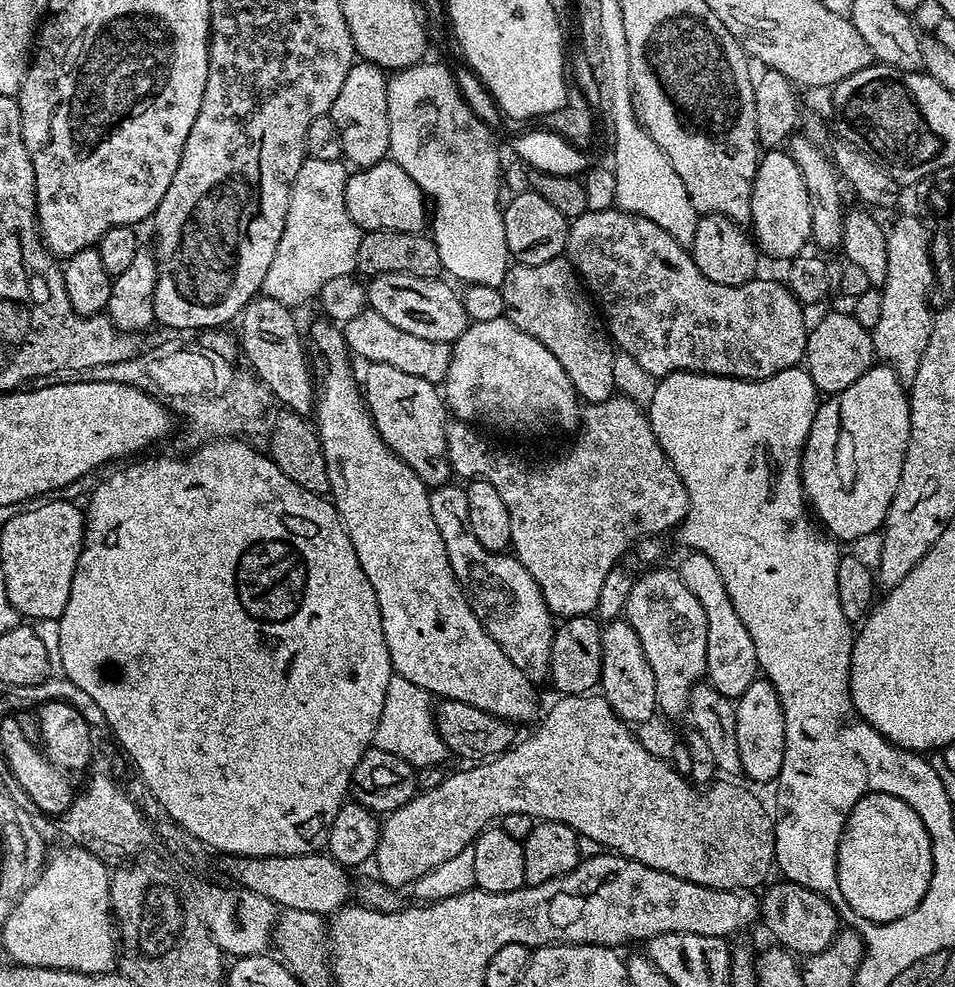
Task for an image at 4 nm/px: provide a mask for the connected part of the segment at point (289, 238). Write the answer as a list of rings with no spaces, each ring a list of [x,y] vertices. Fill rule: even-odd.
[[[305,157],[292,184],[286,226],[261,293],[291,308],[319,295],[321,287],[343,274],[354,274],[363,231],[349,216],[345,202],[348,170],[340,160]]]

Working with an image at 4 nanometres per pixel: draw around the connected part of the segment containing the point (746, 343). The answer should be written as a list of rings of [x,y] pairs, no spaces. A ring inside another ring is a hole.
[[[616,206],[601,212],[586,211],[568,225],[566,256],[572,261],[577,276],[586,285],[591,299],[598,305],[613,345],[623,355],[634,358],[634,362],[638,362],[638,366],[642,366],[646,374],[663,378],[675,372],[702,372],[705,376],[729,376],[735,380],[765,380],[782,370],[797,367],[804,359],[810,324],[809,321],[804,321],[805,309],[800,301],[792,297],[792,291],[787,286],[781,281],[779,284],[776,280],[760,280],[761,278],[747,280],[745,284],[738,286],[722,286],[718,282],[710,282],[710,278],[706,278],[706,274],[702,274],[702,270],[698,270],[698,266],[692,261],[691,251],[650,218],[637,216],[635,212],[625,212]]]

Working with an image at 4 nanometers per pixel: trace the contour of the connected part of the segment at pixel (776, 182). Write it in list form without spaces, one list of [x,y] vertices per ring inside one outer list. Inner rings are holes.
[[[765,151],[760,157],[760,163],[756,165],[750,228],[759,251],[763,255],[765,252],[768,256],[777,256],[781,262],[787,262],[792,257],[801,255],[807,249],[804,247],[809,247],[812,231],[806,182],[787,151]]]

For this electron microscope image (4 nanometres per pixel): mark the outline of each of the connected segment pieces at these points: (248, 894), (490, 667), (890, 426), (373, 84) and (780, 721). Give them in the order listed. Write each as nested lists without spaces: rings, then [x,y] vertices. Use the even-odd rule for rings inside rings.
[[[200,884],[196,888],[196,901],[194,907],[208,928],[209,934],[214,938],[221,953],[232,958],[241,956],[258,956],[269,951],[274,940],[274,927],[278,919],[278,906],[270,898],[262,898],[262,894],[254,894],[248,888],[231,886],[223,888],[220,884]]]
[[[323,323],[312,328],[312,340],[316,343],[317,350],[324,354],[324,372],[328,375],[318,382],[314,425],[319,433],[328,467],[330,499],[336,505],[340,523],[348,532],[362,570],[366,570],[366,578],[370,578],[370,586],[374,586],[374,594],[382,614],[383,640],[392,659],[393,673],[402,678],[410,678],[414,686],[422,686],[422,690],[429,694],[446,700],[466,702],[503,720],[535,721],[536,692],[532,689],[535,688],[533,681],[518,666],[514,666],[514,662],[510,662],[508,655],[498,646],[498,642],[494,642],[494,638],[482,627],[474,610],[468,605],[464,591],[450,566],[442,534],[438,534],[434,514],[430,514],[428,485],[423,484],[418,474],[414,474],[414,470],[410,470],[406,462],[399,460],[384,445],[384,439],[378,434],[368,412],[368,405],[364,402],[361,385],[357,377],[356,380],[352,377],[353,361],[350,359],[348,345],[344,343],[344,333],[335,323]]]
[[[880,362],[866,370],[854,386],[829,395],[828,400],[816,409],[816,417],[810,426],[810,434],[800,456],[800,480],[804,484],[807,503],[816,511],[815,519],[825,524],[827,535],[837,541],[853,542],[863,535],[881,531],[888,517],[890,502],[898,490],[898,478],[902,478],[902,462],[906,458],[906,446],[910,438],[910,414],[908,392],[894,370]]]
[[[357,62],[352,65],[346,82],[342,84],[342,90],[338,90],[338,98],[332,103],[330,115],[340,130],[343,159],[349,165],[356,164],[352,166],[357,169],[374,166],[389,155],[390,122],[386,106],[388,82],[385,69],[377,64]]]
[[[758,678],[746,686],[746,690],[735,701],[736,721],[738,722],[738,756],[743,775],[764,784],[767,780],[775,781],[782,770],[782,758],[786,750],[786,730],[784,729],[784,711],[779,694],[766,678]]]

